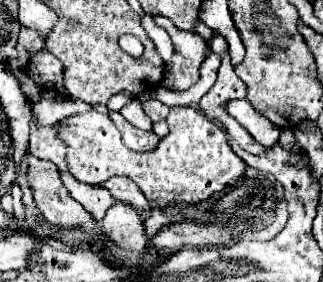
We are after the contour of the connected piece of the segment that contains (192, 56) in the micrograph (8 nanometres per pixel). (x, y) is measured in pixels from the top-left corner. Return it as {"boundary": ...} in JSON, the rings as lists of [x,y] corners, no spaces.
{"boundary":[[[153,16],[155,24],[165,28],[173,40],[175,52],[171,64],[164,65],[162,86],[170,90],[187,90],[199,80],[199,69],[205,58],[205,40],[195,32],[179,30],[169,18]]]}

